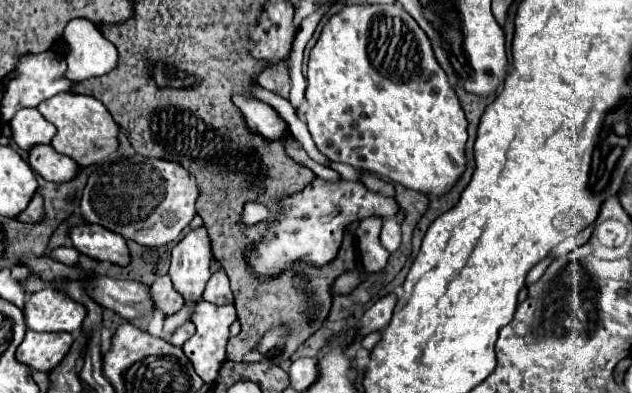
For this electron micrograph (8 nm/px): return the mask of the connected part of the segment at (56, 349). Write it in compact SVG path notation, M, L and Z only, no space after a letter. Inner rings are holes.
M27 331L23 343L17 347L17 361L35 371L51 371L71 349L73 337L69 333L37 333Z

